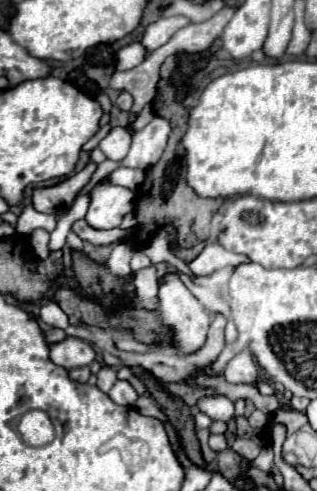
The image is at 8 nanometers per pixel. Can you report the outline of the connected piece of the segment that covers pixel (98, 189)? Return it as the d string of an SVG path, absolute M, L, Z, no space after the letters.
M101 179L89 191L89 199L85 221L95 229L119 227L123 217L135 209L135 193L127 187L111 185L107 179Z

